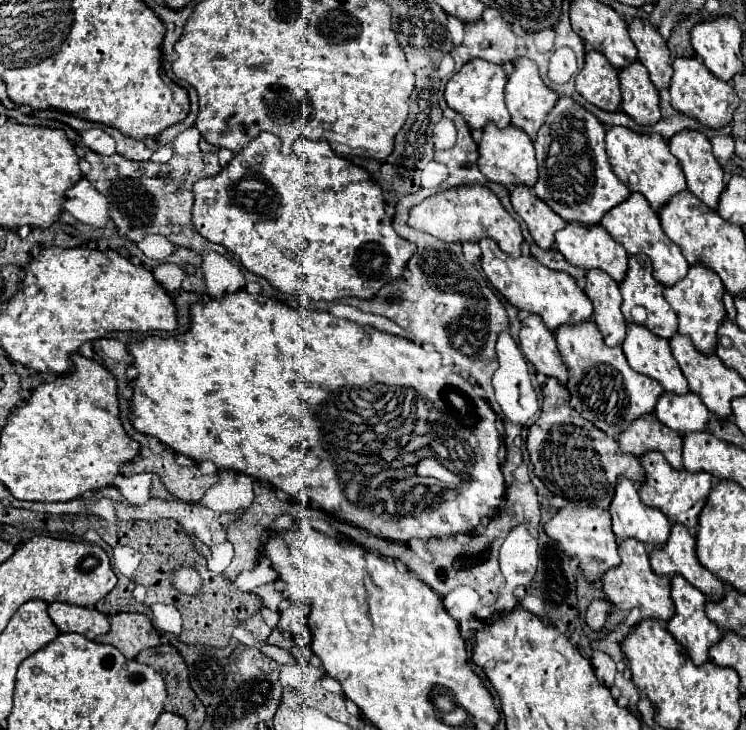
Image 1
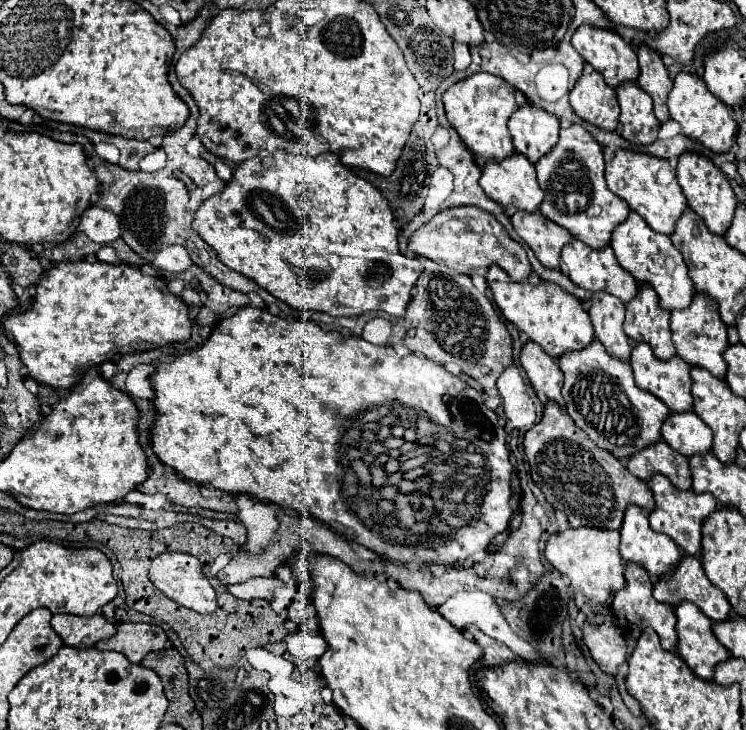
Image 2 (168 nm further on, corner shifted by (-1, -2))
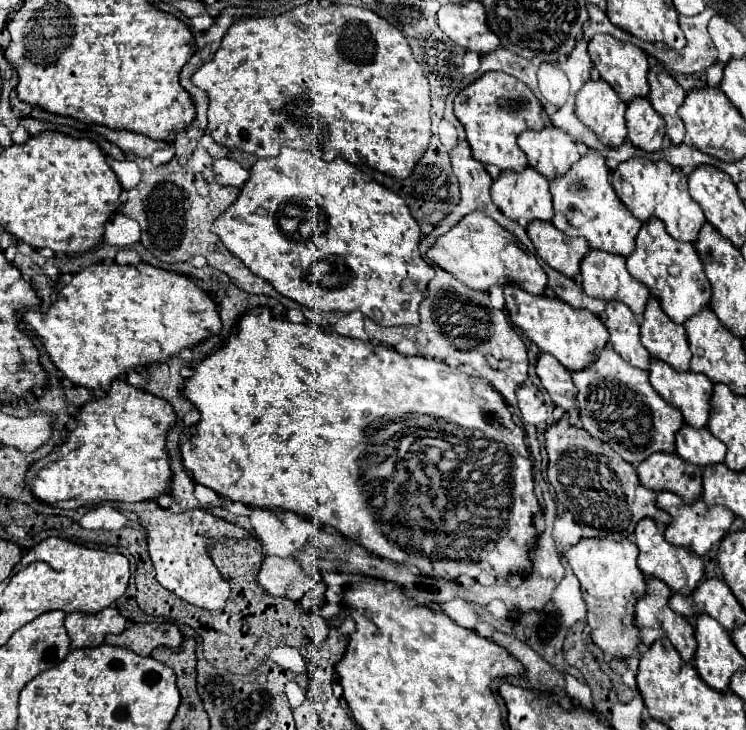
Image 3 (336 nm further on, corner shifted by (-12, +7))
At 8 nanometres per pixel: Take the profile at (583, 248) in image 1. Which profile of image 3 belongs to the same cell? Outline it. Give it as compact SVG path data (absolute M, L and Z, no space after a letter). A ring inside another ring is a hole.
M590 250L586 254L586 258L580 264L580 274L582 274L582 290L592 296L592 298L600 298L604 302L610 300L620 300L624 302L634 316L642 318L646 302L650 298L648 288L644 288L644 284L636 282L632 276L628 276L626 270L626 258L624 256L612 256L608 252L600 252L600 250Z

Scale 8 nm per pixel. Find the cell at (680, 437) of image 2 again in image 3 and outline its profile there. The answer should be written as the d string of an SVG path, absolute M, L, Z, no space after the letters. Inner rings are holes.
M684 424L676 436L676 454L688 464L704 468L706 464L724 462L726 446L714 438L708 428L694 430Z

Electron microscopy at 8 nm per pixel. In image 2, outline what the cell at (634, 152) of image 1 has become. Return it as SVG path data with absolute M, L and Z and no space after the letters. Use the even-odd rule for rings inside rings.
M617 149L613 159L605 165L605 179L607 187L625 199L631 211L637 211L653 231L671 235L675 221L687 207L687 199L677 185L676 170L669 163L669 159L661 159L647 153L637 153L631 149Z

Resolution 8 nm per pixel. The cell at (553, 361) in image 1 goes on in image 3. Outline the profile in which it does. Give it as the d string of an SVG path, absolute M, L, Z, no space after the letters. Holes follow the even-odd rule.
M542 354L536 364L536 374L556 406L568 414L576 410L576 386L570 378L570 372L558 364L554 356Z

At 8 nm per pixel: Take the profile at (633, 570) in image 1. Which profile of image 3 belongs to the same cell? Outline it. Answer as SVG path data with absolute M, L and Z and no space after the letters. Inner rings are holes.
M648 580L648 590L646 594L636 602L636 626L640 630L642 642L646 646L652 646L652 642L666 638L674 644L674 648L678 650L680 658L684 662L692 662L694 652L696 652L696 640L694 640L694 628L690 626L690 622L678 614L674 614L668 608L668 598L672 596L672 592L668 590L668 586L664 586L660 580Z

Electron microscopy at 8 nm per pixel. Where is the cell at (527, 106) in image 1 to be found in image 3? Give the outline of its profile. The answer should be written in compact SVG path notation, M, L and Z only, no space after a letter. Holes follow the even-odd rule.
M546 126L540 132L522 132L518 136L518 146L526 152L530 168L550 182L564 176L568 168L580 160L578 146L564 130L556 126Z

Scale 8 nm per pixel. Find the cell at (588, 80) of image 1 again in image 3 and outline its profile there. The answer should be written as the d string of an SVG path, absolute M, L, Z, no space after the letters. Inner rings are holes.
M590 80L576 94L576 118L610 148L626 142L624 112L626 104L604 80Z

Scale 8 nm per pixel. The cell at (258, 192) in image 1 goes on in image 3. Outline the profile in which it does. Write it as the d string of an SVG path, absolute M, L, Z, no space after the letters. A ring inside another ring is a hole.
M282 148L276 158L260 158L252 166L250 180L242 186L238 200L220 218L216 218L216 222L212 224L212 232L220 236L220 240L224 242L224 246L238 260L242 260L244 266L248 266L256 276L268 280L276 288L276 292L280 292L286 298L292 298L300 306L306 306L306 308L312 308L312 310L344 312L344 314L358 310L358 312L362 312L364 316L368 316L370 320L374 320L380 326L416 326L420 322L418 306L420 306L420 302L424 298L424 290L426 290L428 282L434 276L434 268L428 266L422 260L420 252L418 252L418 244L422 240L420 226L412 218L412 214L408 212L408 206L404 204L404 200L400 196L396 196L388 188L380 186L370 176L366 176L364 172L360 172L356 166L348 164L342 158L326 162L320 152L312 154L312 152L306 152L306 150L292 150L292 148Z

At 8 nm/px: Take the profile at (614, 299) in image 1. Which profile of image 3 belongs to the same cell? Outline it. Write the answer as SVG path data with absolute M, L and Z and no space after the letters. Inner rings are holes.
M612 300L606 304L606 312L604 312L604 326L610 332L610 346L632 366L640 368L640 370L648 370L650 368L650 354L648 350L640 344L640 336L638 336L638 320L636 316L630 312L630 308L626 308L624 304Z

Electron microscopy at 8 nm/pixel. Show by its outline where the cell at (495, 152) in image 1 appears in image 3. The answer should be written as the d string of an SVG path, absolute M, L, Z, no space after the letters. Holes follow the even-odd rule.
M532 168L522 174L502 172L492 184L492 202L504 216L522 224L532 220L550 222L554 216L550 184Z

